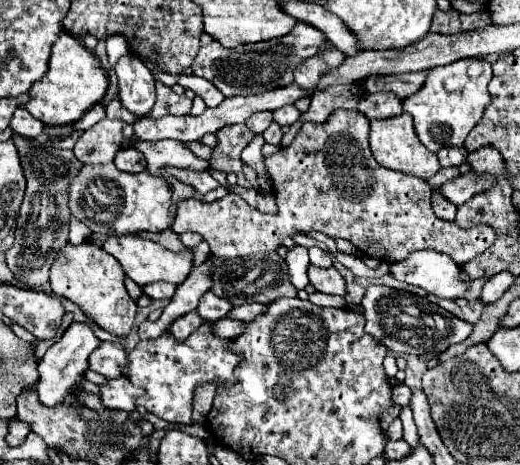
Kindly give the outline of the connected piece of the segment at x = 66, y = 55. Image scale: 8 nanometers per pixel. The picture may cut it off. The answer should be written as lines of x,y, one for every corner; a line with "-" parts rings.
61,32
61,36
51,46
49,68
41,80
37,80
29,88
29,100
23,104
27,112
31,112
45,126
65,126
77,122
93,104
97,104
109,86
109,78
103,72
99,58
89,52
81,40
75,40
69,32

